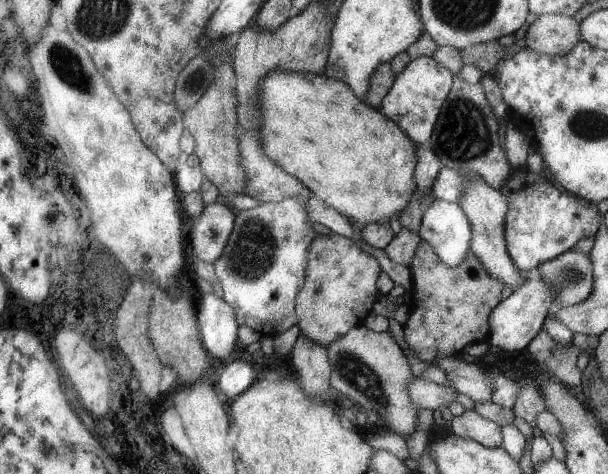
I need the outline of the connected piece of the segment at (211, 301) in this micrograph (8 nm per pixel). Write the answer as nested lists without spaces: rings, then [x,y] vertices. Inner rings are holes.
[[[214,292],[201,294],[199,306],[200,336],[214,358],[227,358],[234,348],[240,326],[234,309]]]

